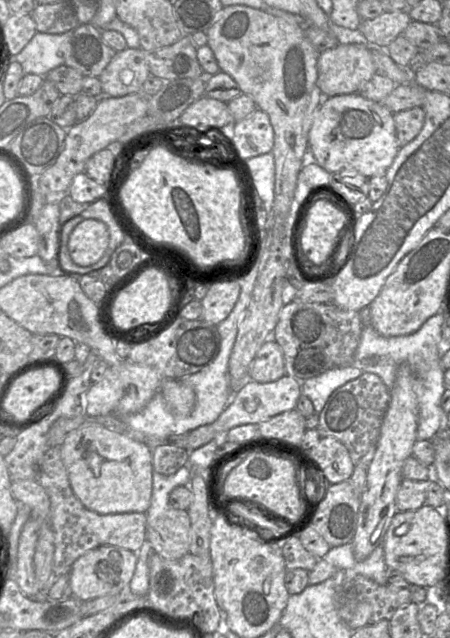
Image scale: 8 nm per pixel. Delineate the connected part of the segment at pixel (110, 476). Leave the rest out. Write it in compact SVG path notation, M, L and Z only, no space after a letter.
M86 422L64 438L61 456L71 488L87 509L100 515L146 514L153 489L152 449L147 444L98 422Z

